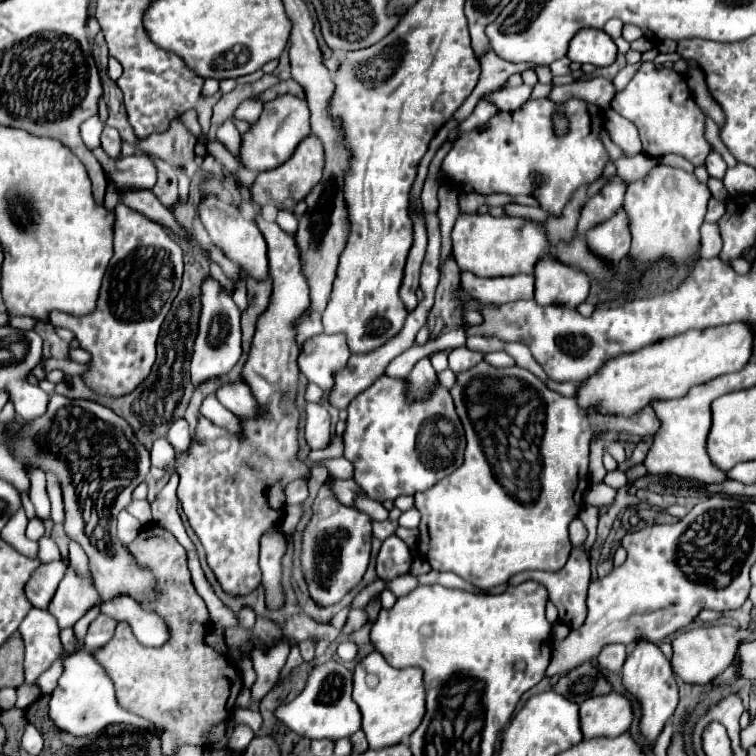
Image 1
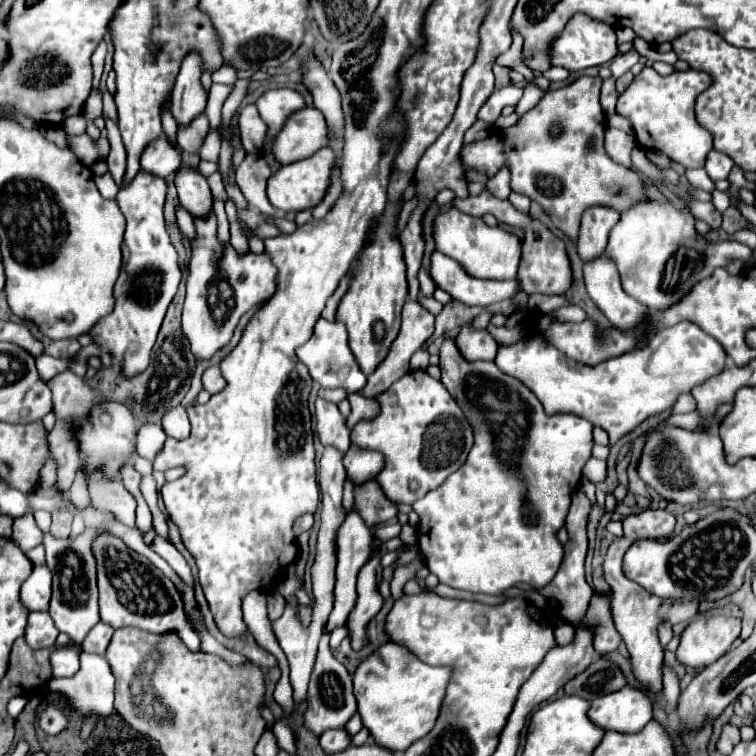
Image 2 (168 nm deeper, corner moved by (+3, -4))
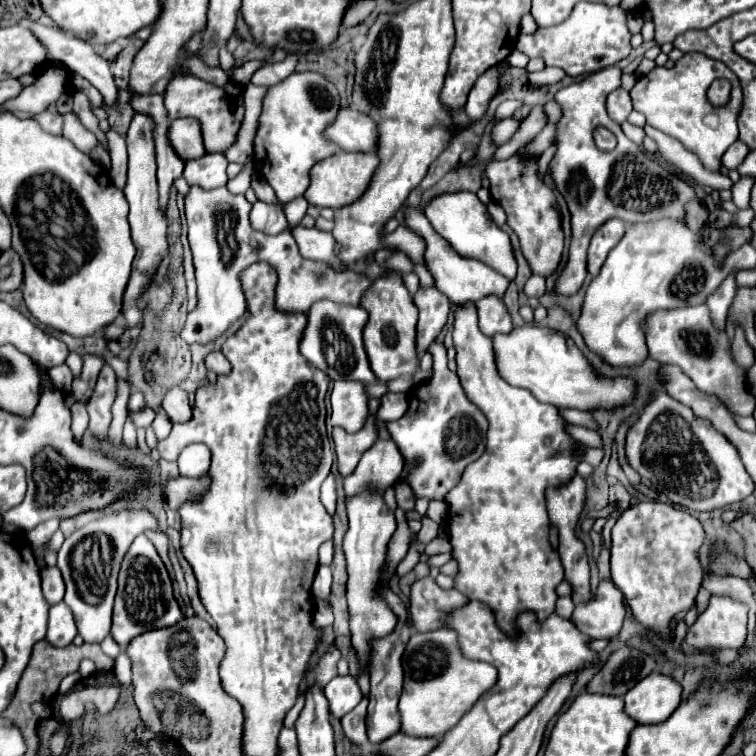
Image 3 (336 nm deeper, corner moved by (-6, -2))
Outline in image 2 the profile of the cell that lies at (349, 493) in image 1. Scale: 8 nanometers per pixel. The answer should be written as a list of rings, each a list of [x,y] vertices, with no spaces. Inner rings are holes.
[[[373,480],[355,486],[353,496],[355,496],[355,500],[353,500],[351,510],[355,510],[369,528],[373,528],[381,522],[389,522],[391,518],[397,516],[395,504],[385,498],[381,486],[375,484]]]

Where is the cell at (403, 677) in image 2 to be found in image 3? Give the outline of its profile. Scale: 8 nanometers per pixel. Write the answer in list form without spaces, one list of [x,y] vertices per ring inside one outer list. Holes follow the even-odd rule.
[[[440,628],[434,632],[414,634],[408,642],[408,648],[404,652],[404,692],[400,696],[404,734],[420,738],[444,736],[460,722],[464,712],[470,712],[480,696],[496,684],[496,668],[492,664],[466,658],[456,638],[456,630]]]

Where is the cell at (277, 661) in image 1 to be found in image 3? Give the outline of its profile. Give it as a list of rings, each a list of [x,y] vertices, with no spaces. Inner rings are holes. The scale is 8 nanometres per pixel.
[[[140,534],[122,564],[120,578],[118,578],[118,594],[114,602],[114,622],[112,622],[112,638],[126,648],[136,636],[158,630],[158,628],[168,628],[174,626],[182,618],[182,610],[172,594],[172,580],[154,548],[154,544]]]

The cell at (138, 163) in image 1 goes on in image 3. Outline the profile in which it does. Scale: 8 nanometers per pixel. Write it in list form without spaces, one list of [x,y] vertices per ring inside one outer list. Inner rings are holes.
[[[178,118],[170,124],[170,140],[176,152],[180,152],[182,160],[200,158],[206,154],[202,128],[196,118]]]

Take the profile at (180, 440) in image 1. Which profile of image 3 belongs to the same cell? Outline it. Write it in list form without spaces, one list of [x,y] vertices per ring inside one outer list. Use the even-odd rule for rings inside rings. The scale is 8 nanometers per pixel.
[[[174,386],[166,392],[162,408],[166,410],[166,414],[170,416],[172,422],[184,422],[184,420],[188,420],[188,416],[192,416],[192,406],[188,400],[188,394],[180,386]]]

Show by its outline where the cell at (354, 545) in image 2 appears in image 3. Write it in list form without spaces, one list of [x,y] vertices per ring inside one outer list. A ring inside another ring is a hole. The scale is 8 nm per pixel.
[[[378,440],[368,448],[352,474],[346,476],[346,496],[354,496],[368,484],[386,490],[402,472],[404,458],[392,440]]]

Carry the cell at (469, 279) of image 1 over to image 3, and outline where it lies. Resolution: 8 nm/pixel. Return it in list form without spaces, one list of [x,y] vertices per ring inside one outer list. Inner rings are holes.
[[[408,206],[404,210],[404,224],[406,224],[406,228],[418,232],[424,238],[424,242],[426,242],[426,252],[424,252],[426,268],[432,274],[436,288],[440,288],[440,292],[444,292],[452,302],[460,302],[460,304],[468,302],[468,300],[478,302],[480,298],[484,298],[484,296],[488,296],[492,292],[496,292],[498,296],[504,296],[510,280],[506,276],[502,276],[500,272],[492,270],[490,266],[482,264],[480,260],[460,256],[440,234],[434,232],[428,218],[424,216],[424,212],[418,206]]]

